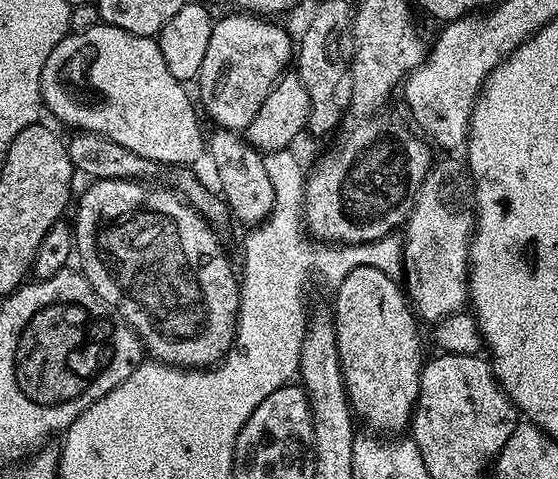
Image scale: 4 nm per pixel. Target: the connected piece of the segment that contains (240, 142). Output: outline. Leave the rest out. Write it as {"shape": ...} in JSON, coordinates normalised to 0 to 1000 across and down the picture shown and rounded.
{"shape":[[[389,267],[371,284],[369,303],[373,324],[391,351],[391,388],[396,409],[407,420],[418,455],[453,474],[468,470],[487,443],[491,424],[489,380],[477,359],[473,324],[459,307],[446,303],[444,294],[421,273]]]}

